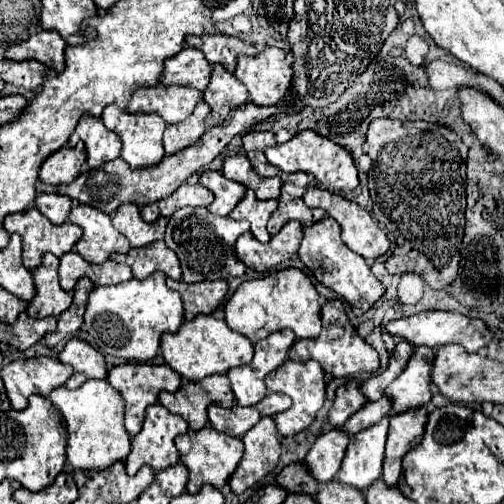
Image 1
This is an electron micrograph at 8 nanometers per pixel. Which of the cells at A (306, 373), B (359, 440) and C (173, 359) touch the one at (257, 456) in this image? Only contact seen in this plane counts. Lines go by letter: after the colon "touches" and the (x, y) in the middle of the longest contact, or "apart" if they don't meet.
A: touches (276, 427)
B: apart
C: apart

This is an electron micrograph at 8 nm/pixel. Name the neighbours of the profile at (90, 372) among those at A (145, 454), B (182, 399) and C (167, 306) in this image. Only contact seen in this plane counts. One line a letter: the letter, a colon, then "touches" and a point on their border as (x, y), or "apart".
A: apart
B: apart
C: touches (99, 351)

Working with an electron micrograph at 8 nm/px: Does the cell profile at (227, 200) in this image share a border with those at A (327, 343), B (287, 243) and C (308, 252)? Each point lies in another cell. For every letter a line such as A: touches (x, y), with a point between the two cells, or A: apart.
A: apart
B: apart
C: apart

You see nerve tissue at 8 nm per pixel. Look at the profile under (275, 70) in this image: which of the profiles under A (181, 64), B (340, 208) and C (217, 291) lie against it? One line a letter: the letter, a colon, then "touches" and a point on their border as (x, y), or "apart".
A: apart
B: apart
C: apart

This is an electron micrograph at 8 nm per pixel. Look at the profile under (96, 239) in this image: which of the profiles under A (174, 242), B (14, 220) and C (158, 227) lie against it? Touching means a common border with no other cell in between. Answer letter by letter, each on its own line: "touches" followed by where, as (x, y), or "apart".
A: apart
B: touches (81, 231)
C: touches (120, 232)

